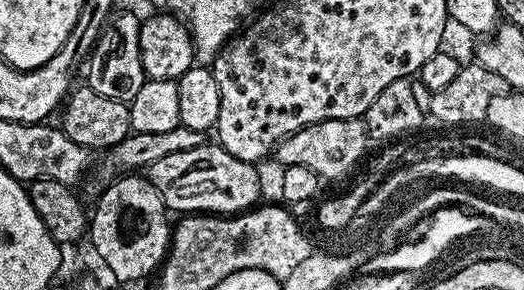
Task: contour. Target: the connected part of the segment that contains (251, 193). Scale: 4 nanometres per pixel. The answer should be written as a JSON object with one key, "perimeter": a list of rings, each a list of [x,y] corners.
{"perimeter":[[[206,142],[198,148],[179,150],[179,154],[167,154],[167,158],[159,158],[147,170],[147,179],[157,187],[163,198],[166,209],[177,214],[218,214],[232,215],[252,209],[260,200],[261,178],[259,168],[254,164],[243,162],[234,155],[227,154],[220,144]]]}

